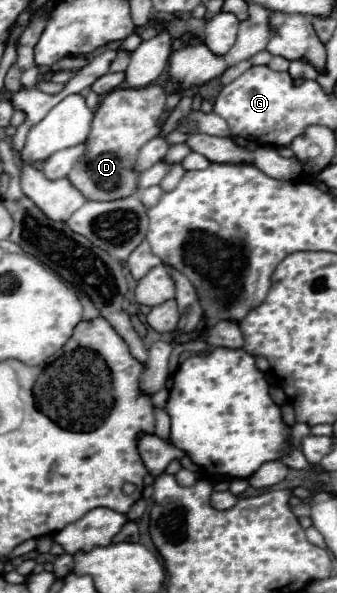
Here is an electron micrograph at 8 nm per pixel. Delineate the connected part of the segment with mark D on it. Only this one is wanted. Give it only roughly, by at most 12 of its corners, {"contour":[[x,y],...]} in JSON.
{"contour":[[116,88],[68,174],[92,202],[138,190],[136,154],[160,134],[166,90]]}

